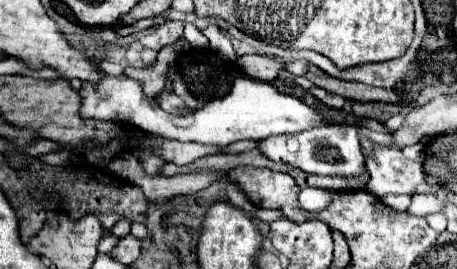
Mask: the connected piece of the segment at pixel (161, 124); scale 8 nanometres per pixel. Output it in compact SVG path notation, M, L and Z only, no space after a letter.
M105 74L99 84L83 82L79 94L81 94L81 118L93 118L93 120L121 118L133 122L143 132L179 142L229 146L237 140L263 140L273 134L293 134L309 130L313 126L329 124L319 116L317 110L309 108L295 96L279 92L275 86L261 80L251 80L247 76L239 76L223 98L207 102L203 108L199 108L199 112L191 116L173 116L161 110L151 98L145 98L139 82L125 78L123 74L121 76Z

